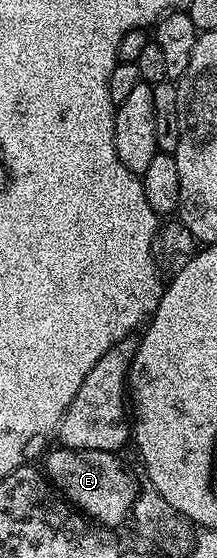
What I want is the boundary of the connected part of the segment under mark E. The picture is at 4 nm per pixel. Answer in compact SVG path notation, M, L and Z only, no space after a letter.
M56 446L43 457L42 471L53 489L73 509L79 510L97 524L117 526L127 516L129 519L138 499L136 480L120 458L117 453L106 450L74 450Z

